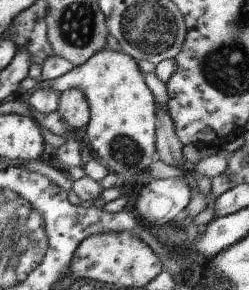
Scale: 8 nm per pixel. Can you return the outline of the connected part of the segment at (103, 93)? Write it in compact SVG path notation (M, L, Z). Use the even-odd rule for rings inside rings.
M103 47L99 52L92 54L83 64L73 67L60 77L46 80L35 84L32 88L26 89L24 99L34 92L37 87L49 87L56 91L77 89L85 97L88 104L89 118L87 124L80 130L85 147L90 153L99 158L108 171L115 173L122 183L119 197L102 206L103 212L119 212L123 210L126 197L122 190L124 188L139 188L144 179L142 176L151 166L151 161L156 155L156 134L154 133L156 121L156 106L151 91L147 88L143 77L137 69L137 63L123 51L115 51Z

